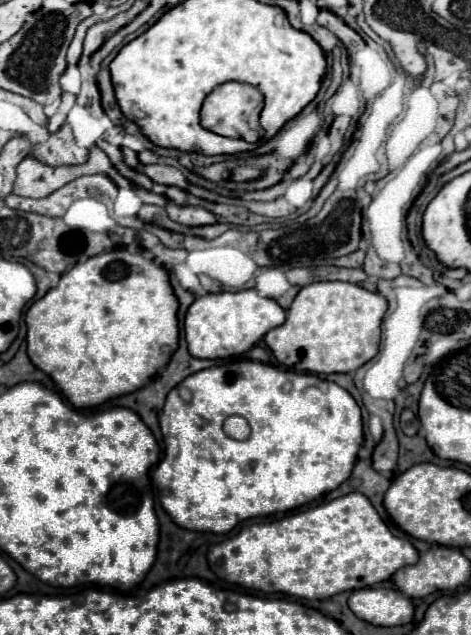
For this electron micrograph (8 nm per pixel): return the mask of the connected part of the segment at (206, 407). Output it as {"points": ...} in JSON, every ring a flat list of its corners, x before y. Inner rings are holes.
{"points":[[239,359,193,373,181,385,191,393,191,399,183,401,177,387,169,391,159,415,165,456,153,474,159,486,160,504,177,525,191,531,227,533,245,519,285,513,307,505,349,479,363,443,363,423,359,405,337,383,313,373,295,373,291,369],[229,415,247,419,251,427,249,439,237,441,225,435,223,421]]}

